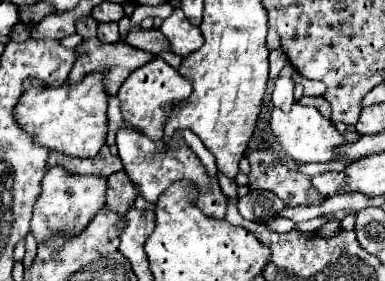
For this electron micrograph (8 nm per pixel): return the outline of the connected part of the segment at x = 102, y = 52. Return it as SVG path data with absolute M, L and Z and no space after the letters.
M90 16L84 18L84 20L80 20L76 28L78 28L78 34L80 34L86 42L82 42L82 44L78 46L78 54L80 54L80 56L76 58L74 68L72 68L72 72L70 72L70 84L78 84L86 74L104 68L104 78L102 78L102 82L104 82L104 86L106 86L106 94L116 96L118 88L120 88L122 82L130 76L130 72L134 72L136 68L144 66L146 62L150 62L150 60L154 58L152 54L148 54L148 52L144 52L144 50L136 50L136 48L132 48L132 46L124 44L124 42L116 42L116 44L104 44L104 42L100 42L98 36L96 36L96 34L98 34L98 22L96 22L94 18L90 18Z

